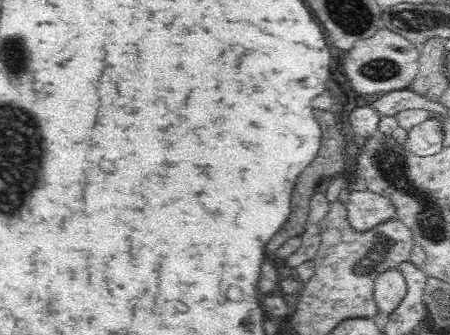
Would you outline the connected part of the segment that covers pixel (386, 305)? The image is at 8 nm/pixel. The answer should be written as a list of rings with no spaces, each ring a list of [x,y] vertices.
[[[394,267],[384,269],[374,279],[373,298],[382,314],[390,315],[406,295],[406,280]]]

